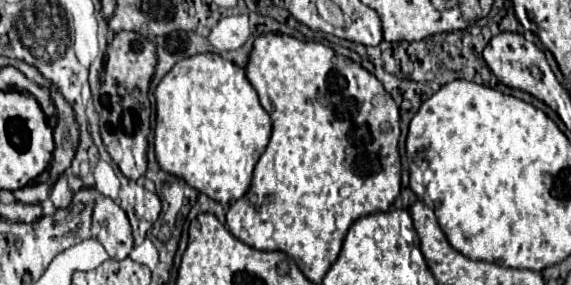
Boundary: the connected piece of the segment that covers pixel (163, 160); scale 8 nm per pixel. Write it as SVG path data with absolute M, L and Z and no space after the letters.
M200 53L188 57L172 67L172 71L156 87L156 129L154 129L154 151L160 167L184 179L190 187L208 195L218 203L234 203L244 197L252 171L268 147L272 135L270 115L262 109L254 87L250 85L242 67L222 59L216 53Z

